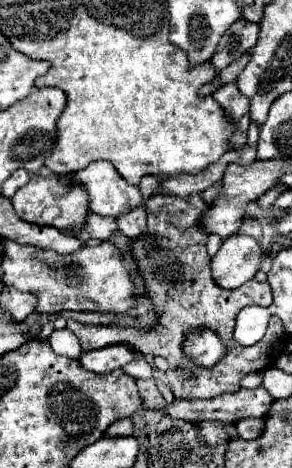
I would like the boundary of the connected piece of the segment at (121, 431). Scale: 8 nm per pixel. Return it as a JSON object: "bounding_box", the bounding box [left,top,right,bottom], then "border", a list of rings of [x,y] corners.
{"bounding_box":[106,417,132,437],"border":[[[130,417],[122,419],[120,423],[110,425],[110,429],[106,431],[106,437],[128,437],[128,435],[132,435],[132,421],[130,421]]]}

